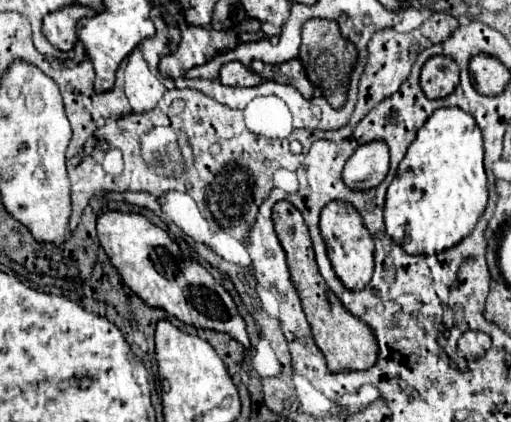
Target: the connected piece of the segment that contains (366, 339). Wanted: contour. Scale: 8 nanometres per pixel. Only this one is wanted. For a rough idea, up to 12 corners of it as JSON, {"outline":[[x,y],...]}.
{"outline":[[274,205],[276,235],[330,371],[370,369],[372,327],[318,271],[300,211]]}

